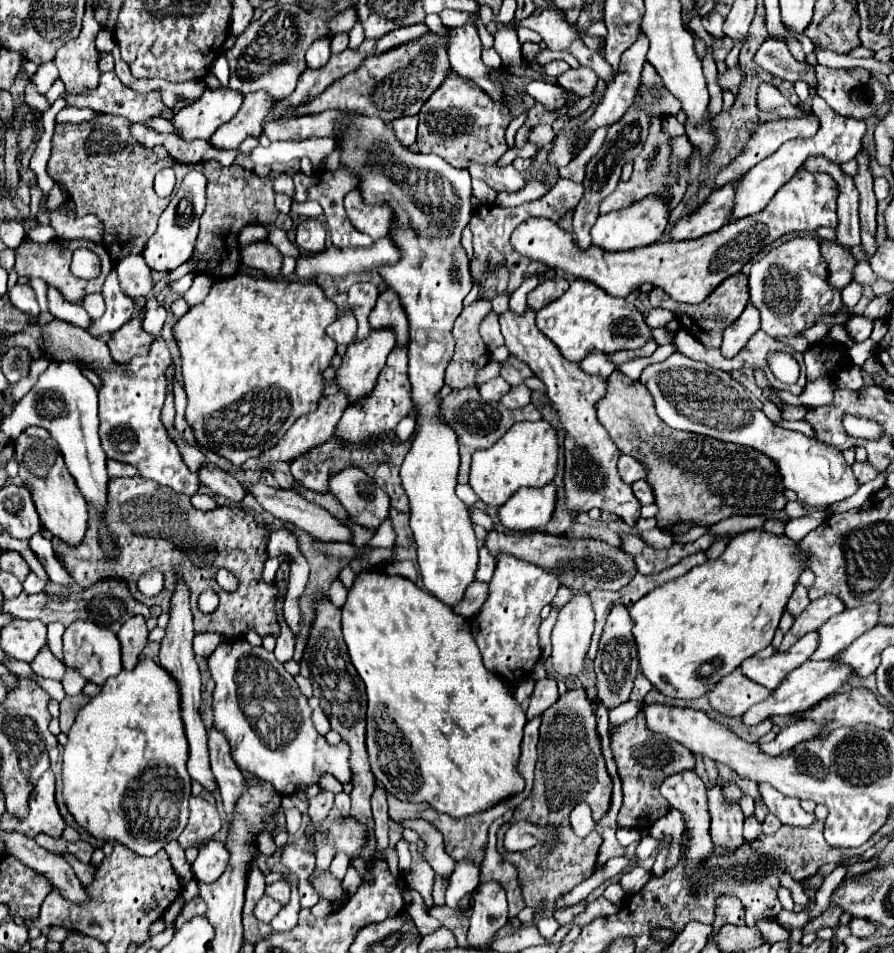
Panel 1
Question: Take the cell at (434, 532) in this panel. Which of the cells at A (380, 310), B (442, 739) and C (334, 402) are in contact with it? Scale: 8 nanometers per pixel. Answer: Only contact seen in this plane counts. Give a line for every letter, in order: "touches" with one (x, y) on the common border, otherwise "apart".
A: touches (403, 309)
B: touches (436, 597)
C: apart

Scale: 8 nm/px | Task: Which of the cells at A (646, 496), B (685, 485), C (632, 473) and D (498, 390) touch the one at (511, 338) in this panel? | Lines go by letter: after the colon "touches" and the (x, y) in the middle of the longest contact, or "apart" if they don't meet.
A: touches (635, 495)
B: touches (601, 423)
C: touches (619, 472)
D: apart

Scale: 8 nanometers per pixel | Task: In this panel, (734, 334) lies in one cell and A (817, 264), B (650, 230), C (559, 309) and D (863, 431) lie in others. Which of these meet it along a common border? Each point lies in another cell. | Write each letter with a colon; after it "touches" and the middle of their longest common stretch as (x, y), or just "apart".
A: touches (759, 312)
B: apart
C: apart
D: apart

